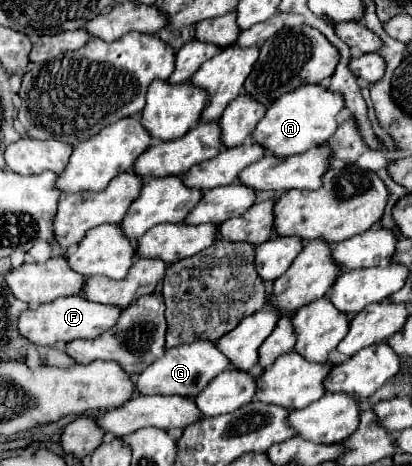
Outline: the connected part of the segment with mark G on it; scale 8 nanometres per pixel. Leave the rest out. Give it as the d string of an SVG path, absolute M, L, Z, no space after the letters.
M198 339L190 345L178 345L166 349L164 357L154 361L154 365L146 367L140 375L136 375L136 387L142 395L186 395L196 397L208 383L222 371L230 369L230 359L216 347L214 341Z

